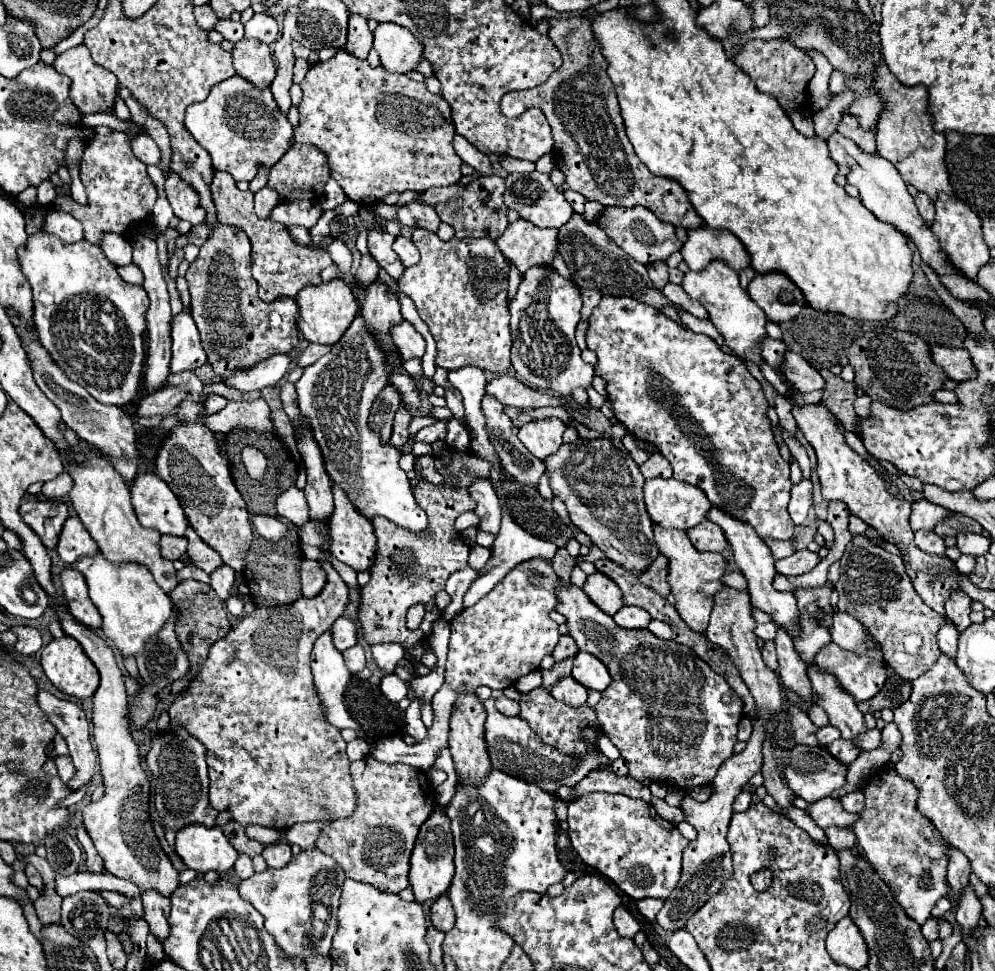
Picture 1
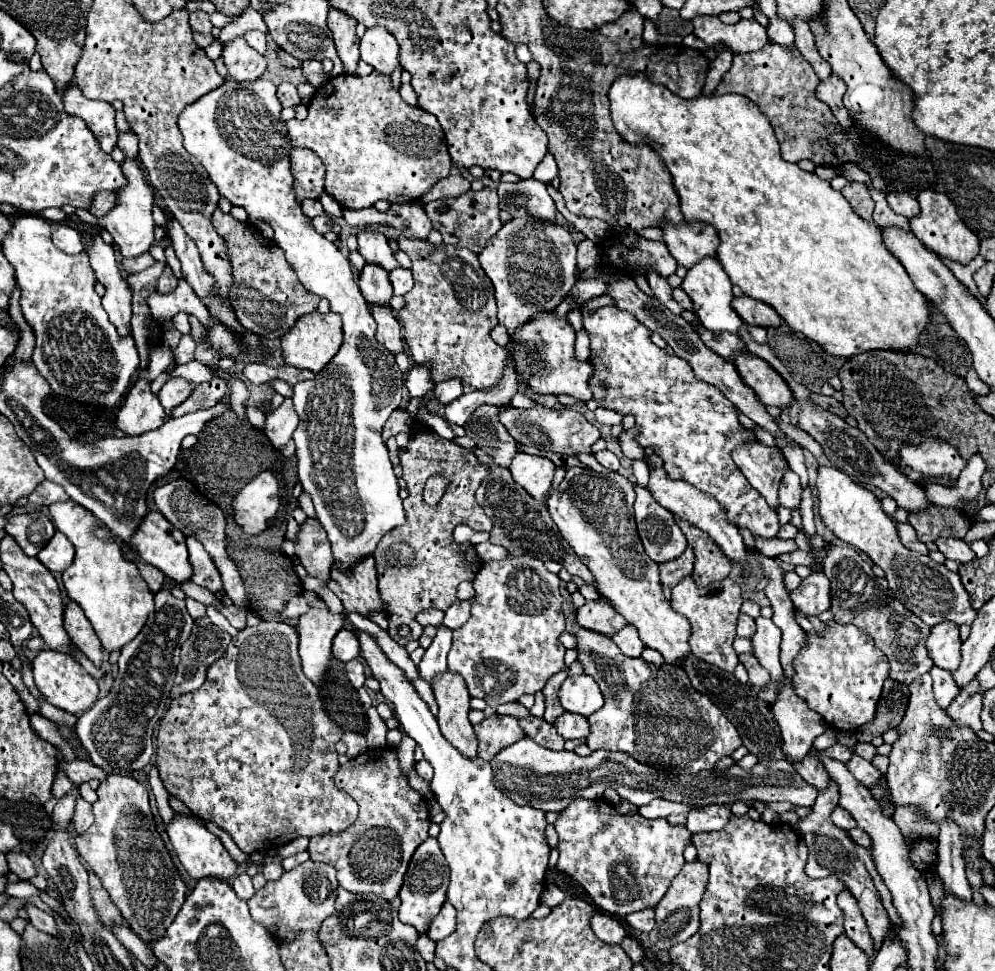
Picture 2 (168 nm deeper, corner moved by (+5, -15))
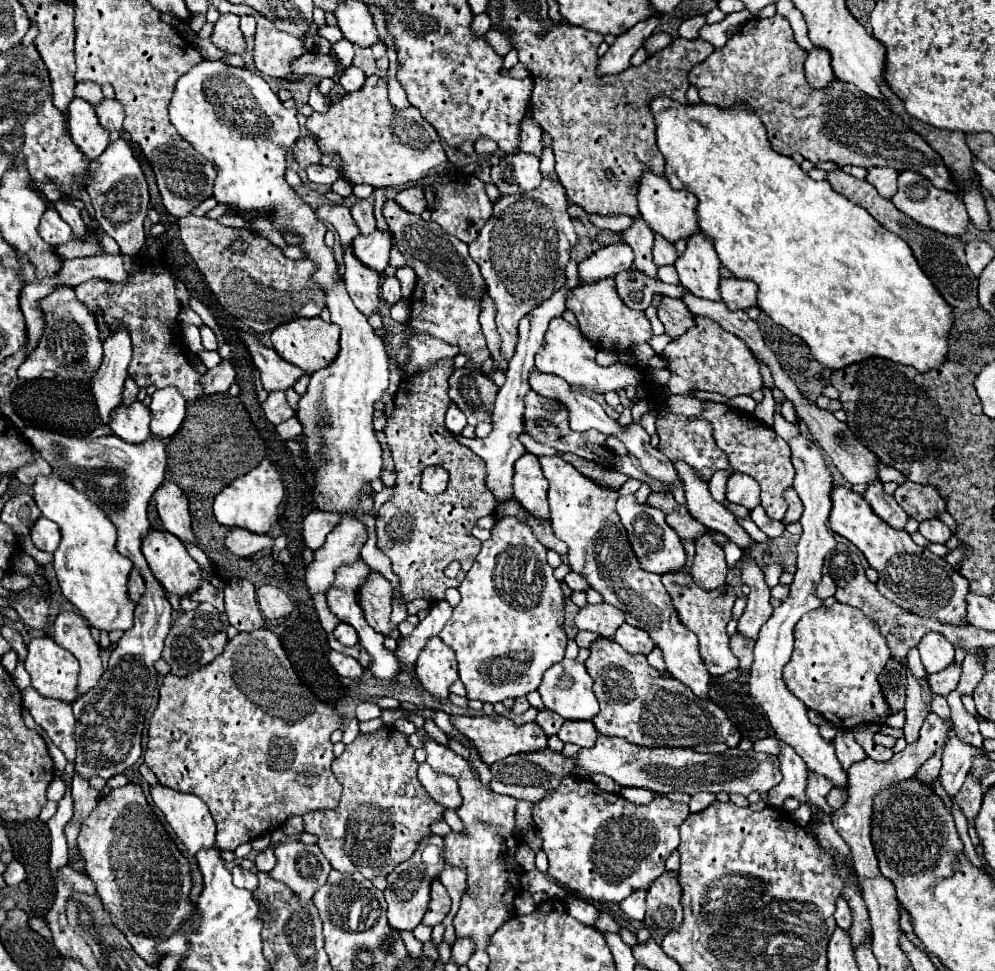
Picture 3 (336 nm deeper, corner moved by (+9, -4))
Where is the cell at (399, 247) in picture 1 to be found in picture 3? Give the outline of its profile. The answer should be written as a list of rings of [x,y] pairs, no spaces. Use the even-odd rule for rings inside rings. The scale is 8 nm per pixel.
[[[384,276],[382,280],[382,298],[388,304],[396,304],[400,300],[400,282],[396,276]]]

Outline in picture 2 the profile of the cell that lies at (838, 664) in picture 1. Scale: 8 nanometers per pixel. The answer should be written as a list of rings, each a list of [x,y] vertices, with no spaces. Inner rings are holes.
[[[834,621],[826,623],[822,635],[806,633],[806,647],[802,649],[802,655],[794,659],[794,669],[798,697],[806,701],[812,711],[822,715],[826,725],[846,733],[854,733],[858,727],[874,719],[882,685],[890,673],[886,655],[882,655],[866,631]]]

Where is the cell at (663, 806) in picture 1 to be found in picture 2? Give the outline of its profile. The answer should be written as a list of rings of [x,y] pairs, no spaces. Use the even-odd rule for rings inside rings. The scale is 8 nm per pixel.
[[[706,805],[706,807],[696,807],[688,815],[688,831],[690,833],[702,833],[702,831],[718,831],[722,829],[728,819],[730,819],[730,807],[726,805]]]

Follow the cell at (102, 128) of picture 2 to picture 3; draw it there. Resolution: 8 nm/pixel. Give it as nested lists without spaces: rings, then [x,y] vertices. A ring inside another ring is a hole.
[[[74,98],[68,106],[68,124],[74,142],[90,160],[96,160],[108,146],[108,136],[94,112],[94,106],[82,98]]]

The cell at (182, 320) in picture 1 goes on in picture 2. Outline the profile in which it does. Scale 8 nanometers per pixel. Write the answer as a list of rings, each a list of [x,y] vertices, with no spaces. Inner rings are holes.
[[[172,377],[168,383],[164,383],[164,387],[158,393],[158,399],[166,411],[166,417],[172,415],[174,407],[178,407],[182,401],[188,399],[192,389],[194,389],[194,383],[190,383],[188,379],[182,379],[182,377]]]

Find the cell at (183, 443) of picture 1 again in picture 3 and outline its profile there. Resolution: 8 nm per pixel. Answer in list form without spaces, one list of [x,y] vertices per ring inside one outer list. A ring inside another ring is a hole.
[[[232,578],[224,590],[226,596],[226,616],[236,630],[262,628],[264,618],[256,604],[256,588],[248,580]]]

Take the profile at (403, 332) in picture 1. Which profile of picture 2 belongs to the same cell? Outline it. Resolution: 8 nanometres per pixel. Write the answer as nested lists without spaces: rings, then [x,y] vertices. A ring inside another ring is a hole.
[[[370,307],[370,313],[378,325],[378,329],[376,329],[378,343],[382,343],[390,353],[404,351],[404,341],[400,335],[400,323],[392,315],[392,311],[386,307]]]

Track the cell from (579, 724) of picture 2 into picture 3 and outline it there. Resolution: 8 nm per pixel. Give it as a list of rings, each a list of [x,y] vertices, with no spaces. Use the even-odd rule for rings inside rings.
[[[564,720],[558,732],[558,738],[562,742],[574,742],[582,748],[588,748],[588,746],[594,746],[598,732],[590,720]]]

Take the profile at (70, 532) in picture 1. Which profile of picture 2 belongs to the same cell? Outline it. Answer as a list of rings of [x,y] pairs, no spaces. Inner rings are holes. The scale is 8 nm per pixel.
[[[54,533],[54,537],[44,545],[44,549],[36,555],[50,571],[64,571],[74,561],[74,545],[62,533]]]

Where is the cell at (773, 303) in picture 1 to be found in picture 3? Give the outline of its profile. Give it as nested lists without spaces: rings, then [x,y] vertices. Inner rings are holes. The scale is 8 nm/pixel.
[[[722,278],[720,296],[730,310],[748,310],[752,306],[758,306],[758,286],[750,280]]]

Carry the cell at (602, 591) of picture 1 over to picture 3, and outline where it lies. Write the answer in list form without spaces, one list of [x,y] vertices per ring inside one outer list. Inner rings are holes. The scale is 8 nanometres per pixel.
[[[606,602],[586,604],[576,614],[576,626],[580,630],[590,630],[604,638],[614,638],[614,632],[622,622],[624,622],[624,612]]]

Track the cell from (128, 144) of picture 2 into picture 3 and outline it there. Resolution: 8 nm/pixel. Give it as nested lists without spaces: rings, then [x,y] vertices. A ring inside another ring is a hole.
[[[104,100],[102,104],[96,106],[100,124],[110,130],[110,132],[120,132],[122,130],[122,122],[124,122],[124,112],[122,106],[118,104],[118,100]]]

